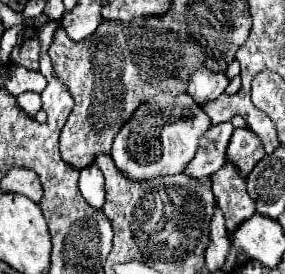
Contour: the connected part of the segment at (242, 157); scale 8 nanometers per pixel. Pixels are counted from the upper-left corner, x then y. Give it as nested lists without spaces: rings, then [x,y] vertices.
[[[248,128],[234,129],[232,137],[240,137],[240,139],[230,139],[226,157],[230,163],[238,165],[238,169],[246,177],[248,171],[254,169],[254,165],[266,155],[264,147],[262,147],[258,135]]]

